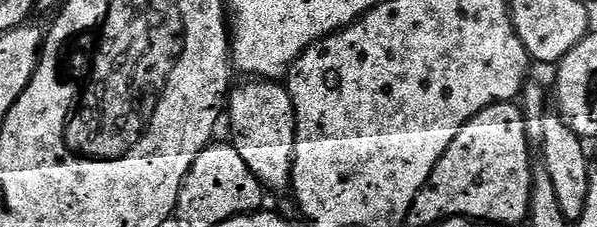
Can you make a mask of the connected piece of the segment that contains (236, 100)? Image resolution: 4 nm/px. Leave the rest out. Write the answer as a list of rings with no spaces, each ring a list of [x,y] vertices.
[[[251,79],[243,85],[232,88],[225,106],[225,121],[231,124],[229,143],[245,159],[245,167],[253,171],[264,190],[291,188],[291,168],[293,167],[293,151],[295,150],[295,108],[286,84],[276,83],[271,79]]]

